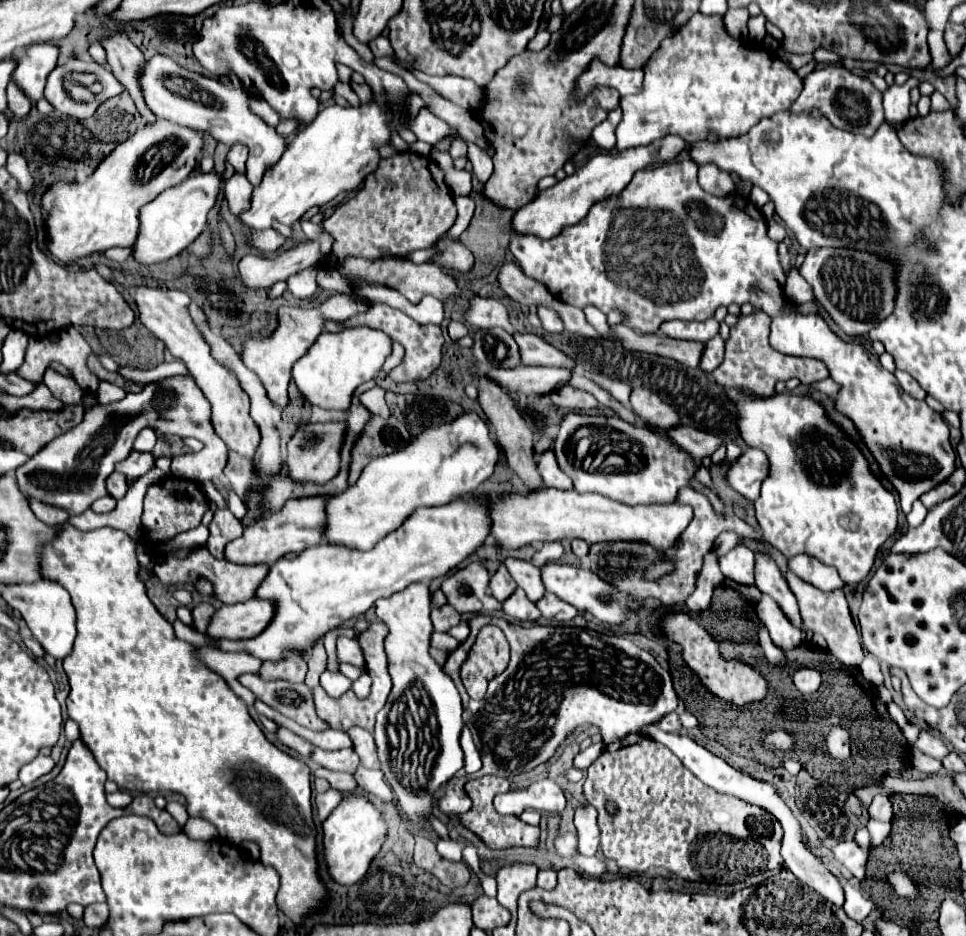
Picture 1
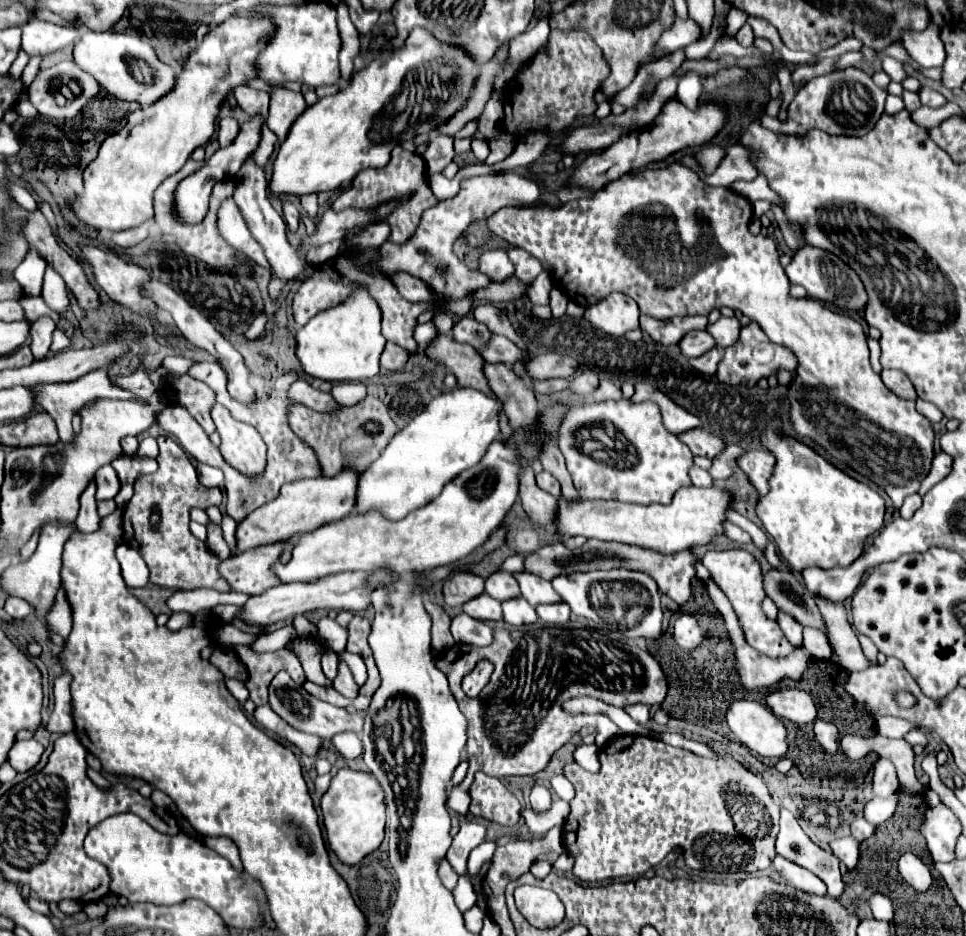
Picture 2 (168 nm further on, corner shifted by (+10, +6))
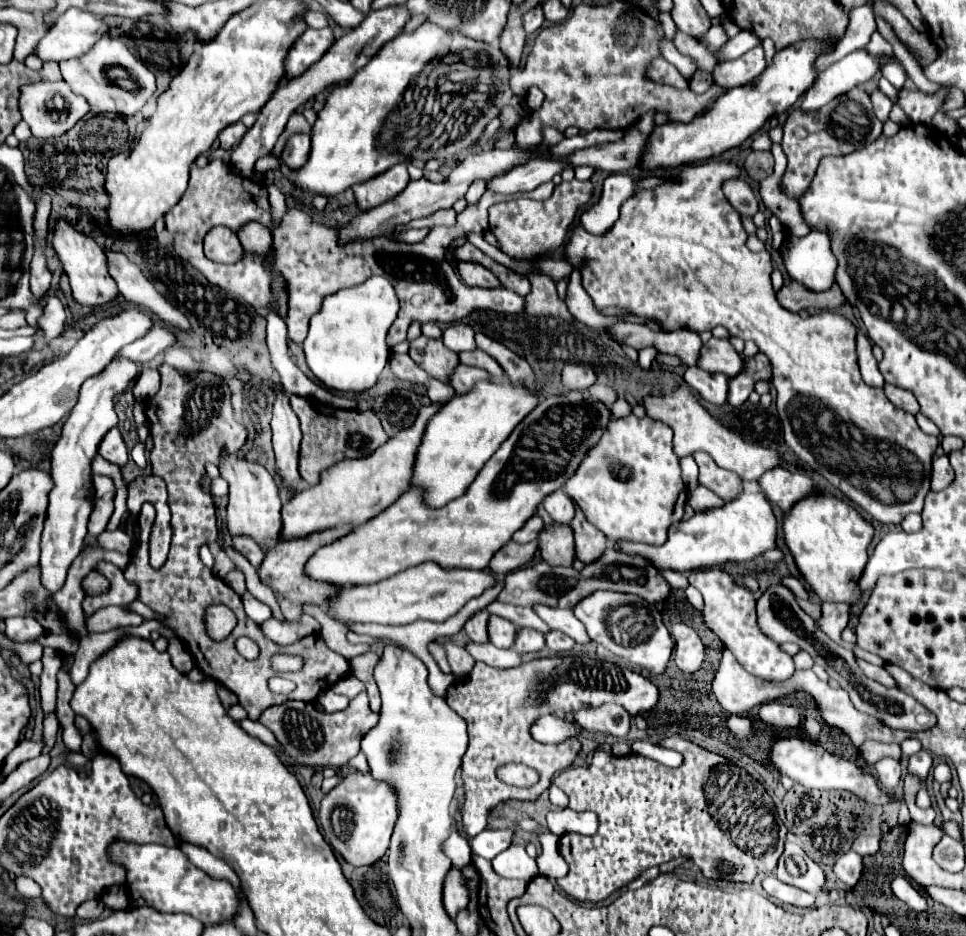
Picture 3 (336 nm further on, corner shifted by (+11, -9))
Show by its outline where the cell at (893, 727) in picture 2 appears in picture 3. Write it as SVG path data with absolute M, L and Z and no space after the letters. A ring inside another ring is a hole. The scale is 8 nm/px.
M908 737L908 739L904 739L904 743L900 743L900 749L902 749L902 753L906 757L910 757L910 755L918 753L922 749L922 745L920 745L920 741L916 737Z

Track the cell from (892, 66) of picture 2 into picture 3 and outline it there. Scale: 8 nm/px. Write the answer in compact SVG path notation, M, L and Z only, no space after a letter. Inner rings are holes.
M888 63L884 69L882 69L882 75L896 87L896 89L902 89L904 85L904 69L898 65L898 63Z

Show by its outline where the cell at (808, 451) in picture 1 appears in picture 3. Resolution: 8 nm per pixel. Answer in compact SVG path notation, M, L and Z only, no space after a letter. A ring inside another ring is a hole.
M820 489L820 495L800 499L788 515L782 515L782 533L788 551L800 571L802 581L822 601L858 603L856 581L868 561L868 545L874 539L874 525L866 521L852 505Z

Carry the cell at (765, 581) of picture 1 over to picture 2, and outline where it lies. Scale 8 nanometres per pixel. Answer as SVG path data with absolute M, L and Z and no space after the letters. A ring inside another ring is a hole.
M779 614L779 626L781 626L783 634L787 636L787 640L789 640L795 648L801 648L801 644L803 644L803 636L801 636L803 628L801 628L801 624L797 624L797 620L793 620L791 616L781 616L781 614Z

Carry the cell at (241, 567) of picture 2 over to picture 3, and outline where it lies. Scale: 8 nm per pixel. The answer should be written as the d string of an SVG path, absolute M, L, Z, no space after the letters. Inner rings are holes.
M342 525L342 527L334 527L334 529L326 529L326 531L318 531L318 533L312 533L304 539L294 539L294 541L286 541L286 543L278 543L276 547L272 547L272 551L266 551L264 555L264 561L258 569L258 577L264 585L268 585L270 589L274 589L278 593L278 597L281 599L281 611L288 621L297 622L302 614L302 606L304 601L314 601L314 603L324 603L328 601L332 595L334 595L334 585L328 585L328 583L320 583L320 581L314 581L314 579L308 579L304 575L304 563L308 561L310 555L316 553L318 547L322 545L328 545L332 541L336 541L338 537L346 535L352 527L348 525Z

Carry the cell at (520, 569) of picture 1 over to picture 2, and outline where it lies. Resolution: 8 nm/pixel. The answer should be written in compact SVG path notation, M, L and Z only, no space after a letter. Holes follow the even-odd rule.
M517 572L517 574L513 574L513 576L517 576L517 582L519 582L519 586L521 586L521 594L523 594L523 598L525 598L531 606L563 602L563 598L553 590L551 582L541 580L539 576L533 576L533 574L529 574L529 572Z

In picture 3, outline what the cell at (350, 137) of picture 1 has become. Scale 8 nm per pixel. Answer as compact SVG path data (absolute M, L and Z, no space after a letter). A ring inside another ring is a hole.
M424 23L416 31L402 33L392 39L392 43L386 43L346 85L338 85L330 91L326 105L318 113L312 127L308 161L298 169L290 169L286 163L280 163L280 171L294 187L330 199L356 183L366 183L400 161L412 161L414 157L422 161L454 157L456 153L472 147L472 143L482 135L486 123L498 115L500 107L514 105L520 115L528 115L520 97L510 91L508 79L508 61L498 47L472 41L458 33L448 33L432 23Z

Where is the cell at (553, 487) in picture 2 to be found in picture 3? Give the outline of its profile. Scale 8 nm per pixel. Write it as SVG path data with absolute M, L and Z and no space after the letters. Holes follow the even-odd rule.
M562 489L554 491L552 495L546 495L542 505L548 511L548 515L558 523L570 523L570 519L574 517L574 505Z

